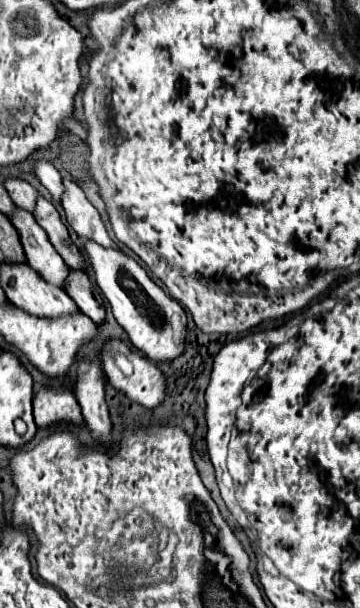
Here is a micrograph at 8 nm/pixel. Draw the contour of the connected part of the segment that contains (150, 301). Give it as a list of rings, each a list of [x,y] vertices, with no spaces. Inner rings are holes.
[[[82,237],[80,247],[84,249],[86,261],[92,271],[92,281],[100,289],[100,293],[108,299],[116,321],[128,333],[132,345],[142,351],[152,363],[172,361],[184,349],[186,337],[186,313],[178,301],[166,295],[148,273],[124,251],[114,247],[96,245],[92,239]]]

